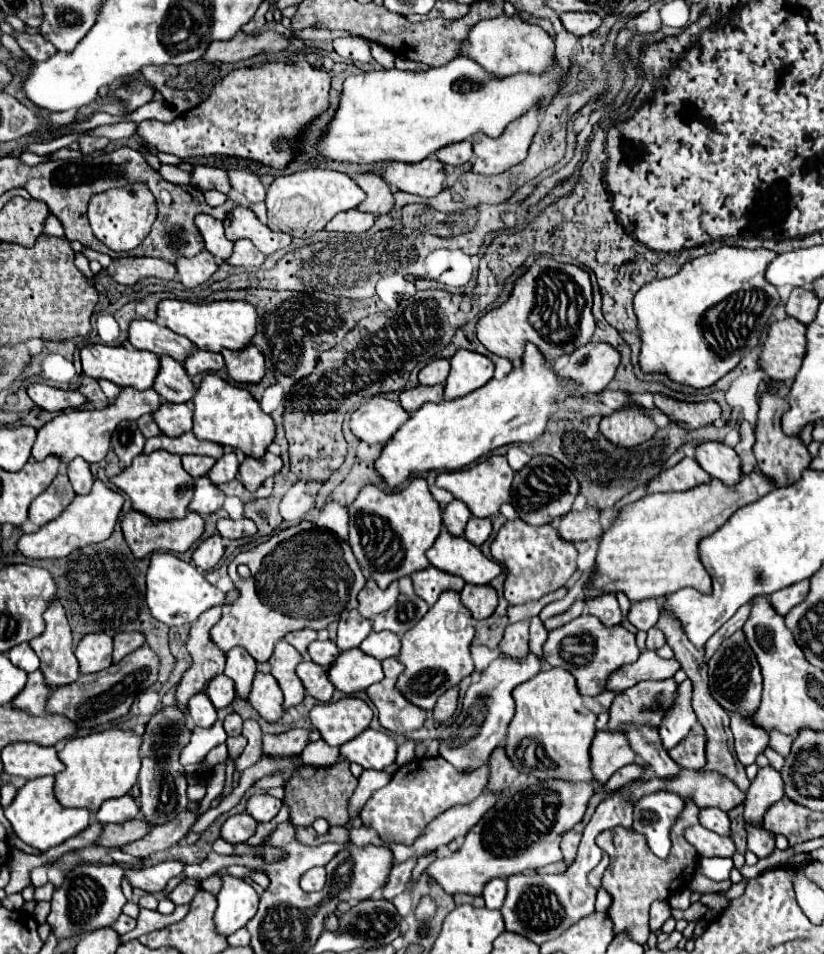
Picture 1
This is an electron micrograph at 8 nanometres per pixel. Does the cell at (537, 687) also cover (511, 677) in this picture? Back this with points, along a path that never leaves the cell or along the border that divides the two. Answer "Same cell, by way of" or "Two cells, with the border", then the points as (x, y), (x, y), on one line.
Two cells, with the border (507, 734), (508, 726), (511, 724), (516, 711), (516, 703), (512, 696), (513, 691), (521, 683), (526, 683), (529, 679), (535, 677), (544, 668)

